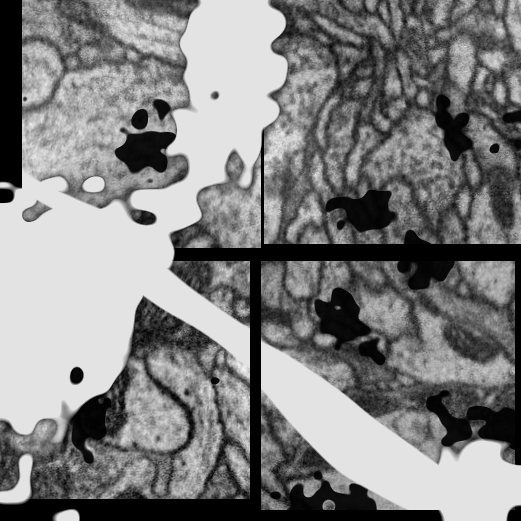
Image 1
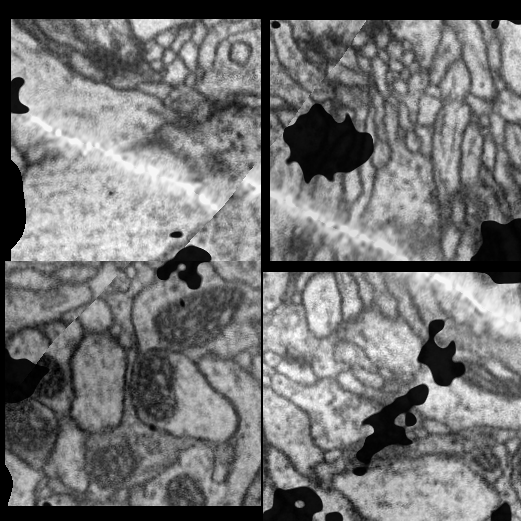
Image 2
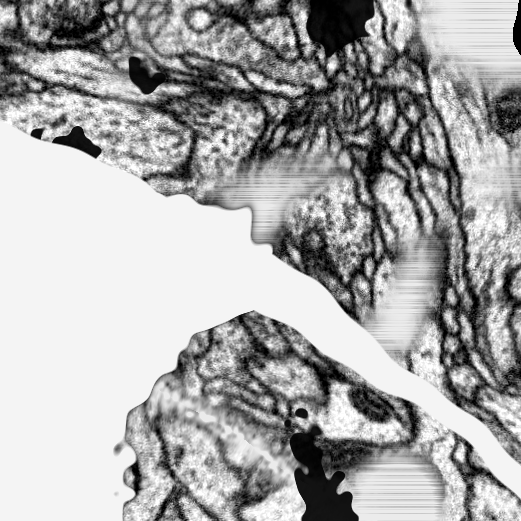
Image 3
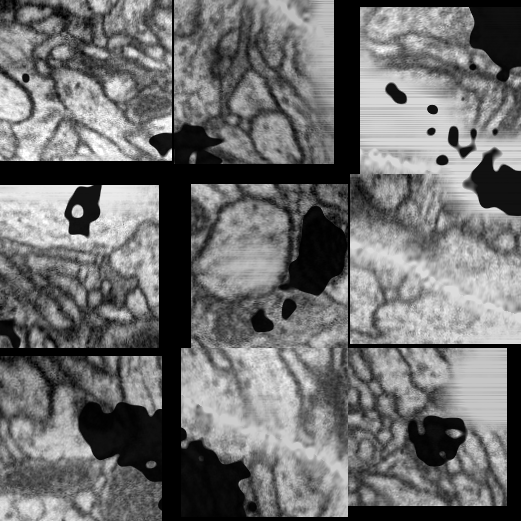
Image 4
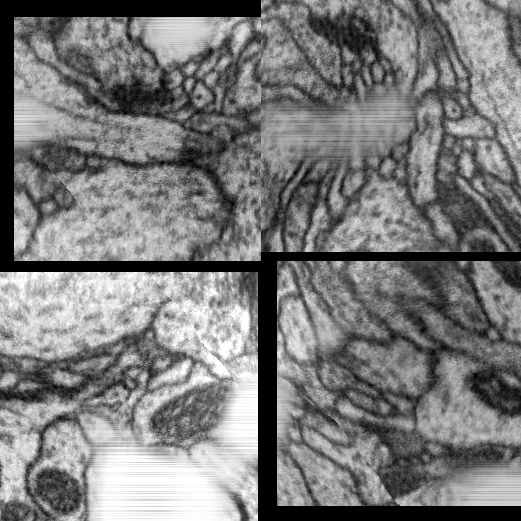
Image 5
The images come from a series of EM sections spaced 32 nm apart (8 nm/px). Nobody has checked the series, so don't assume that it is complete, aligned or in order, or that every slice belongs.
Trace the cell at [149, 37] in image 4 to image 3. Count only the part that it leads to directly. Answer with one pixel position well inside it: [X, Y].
[231, 342]

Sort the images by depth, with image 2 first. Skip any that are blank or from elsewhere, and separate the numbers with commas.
2, 5, 1, 3, 4

